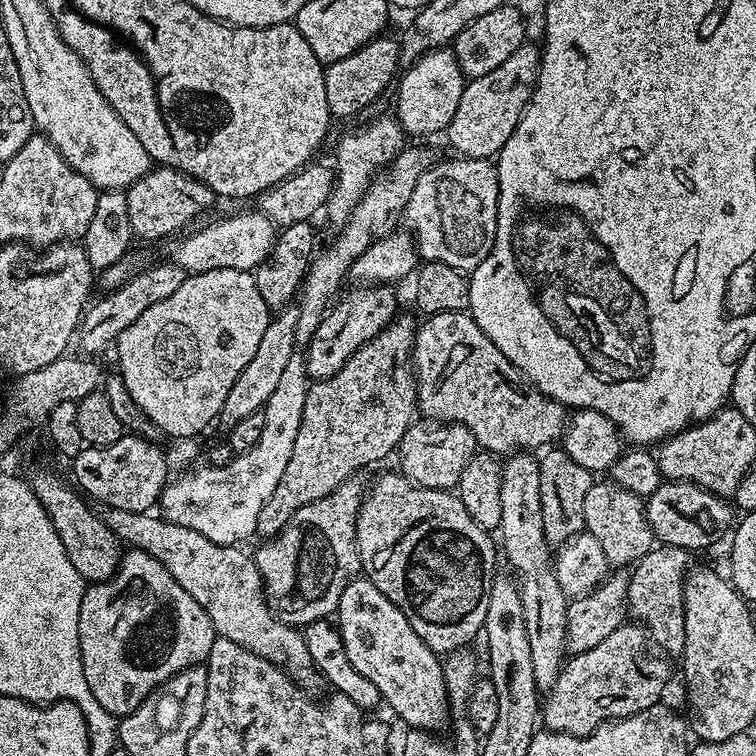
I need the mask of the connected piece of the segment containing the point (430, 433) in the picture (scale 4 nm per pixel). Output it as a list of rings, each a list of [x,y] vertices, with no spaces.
[[[414,422],[408,427],[400,443],[398,449],[400,465],[398,465],[398,468],[413,484],[419,484],[422,488],[452,490],[455,489],[456,484],[462,478],[462,470],[466,470],[466,462],[470,462],[470,458],[476,451],[478,451],[476,439],[470,430],[466,430],[466,426],[439,422]]]

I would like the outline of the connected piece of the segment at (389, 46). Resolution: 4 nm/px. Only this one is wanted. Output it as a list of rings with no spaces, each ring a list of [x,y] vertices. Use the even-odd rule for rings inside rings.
[[[388,34],[376,36],[366,42],[366,46],[354,50],[354,54],[346,54],[346,58],[338,58],[338,62],[327,65],[324,70],[326,106],[332,117],[339,121],[366,111],[388,87],[388,91],[393,87],[401,66],[399,39],[391,40]]]

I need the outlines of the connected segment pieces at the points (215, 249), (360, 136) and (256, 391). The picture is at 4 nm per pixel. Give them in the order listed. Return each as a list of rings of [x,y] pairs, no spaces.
[[[258,210],[240,212],[237,216],[216,220],[213,224],[198,229],[193,236],[185,235],[183,237],[185,240],[176,248],[174,263],[188,274],[215,268],[252,272],[270,254],[276,241],[277,231],[276,225],[270,222],[270,218],[266,218]]]
[[[392,114],[380,116],[377,120],[372,120],[369,124],[364,124],[361,128],[346,133],[337,142],[332,193],[326,205],[330,223],[336,224],[335,226],[343,225],[364,190],[372,185],[381,169],[391,164],[405,146],[406,133],[396,121],[395,115]]]
[[[289,306],[275,313],[269,319],[262,338],[258,341],[258,350],[250,362],[246,362],[246,370],[238,374],[238,379],[234,386],[230,386],[230,394],[226,394],[226,402],[222,402],[222,410],[219,419],[224,420],[225,429],[232,428],[242,418],[247,418],[249,414],[261,411],[264,403],[274,394],[274,389],[278,387],[278,382],[282,379],[283,372],[290,358],[298,350],[296,342],[296,331],[298,330],[299,307]]]

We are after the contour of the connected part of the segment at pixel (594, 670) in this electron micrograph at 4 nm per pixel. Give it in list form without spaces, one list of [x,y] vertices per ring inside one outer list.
[[[625,622],[594,650],[575,653],[561,668],[554,686],[542,700],[542,724],[549,732],[589,736],[598,726],[638,714],[661,703],[672,668],[654,650],[645,631],[635,622]]]

